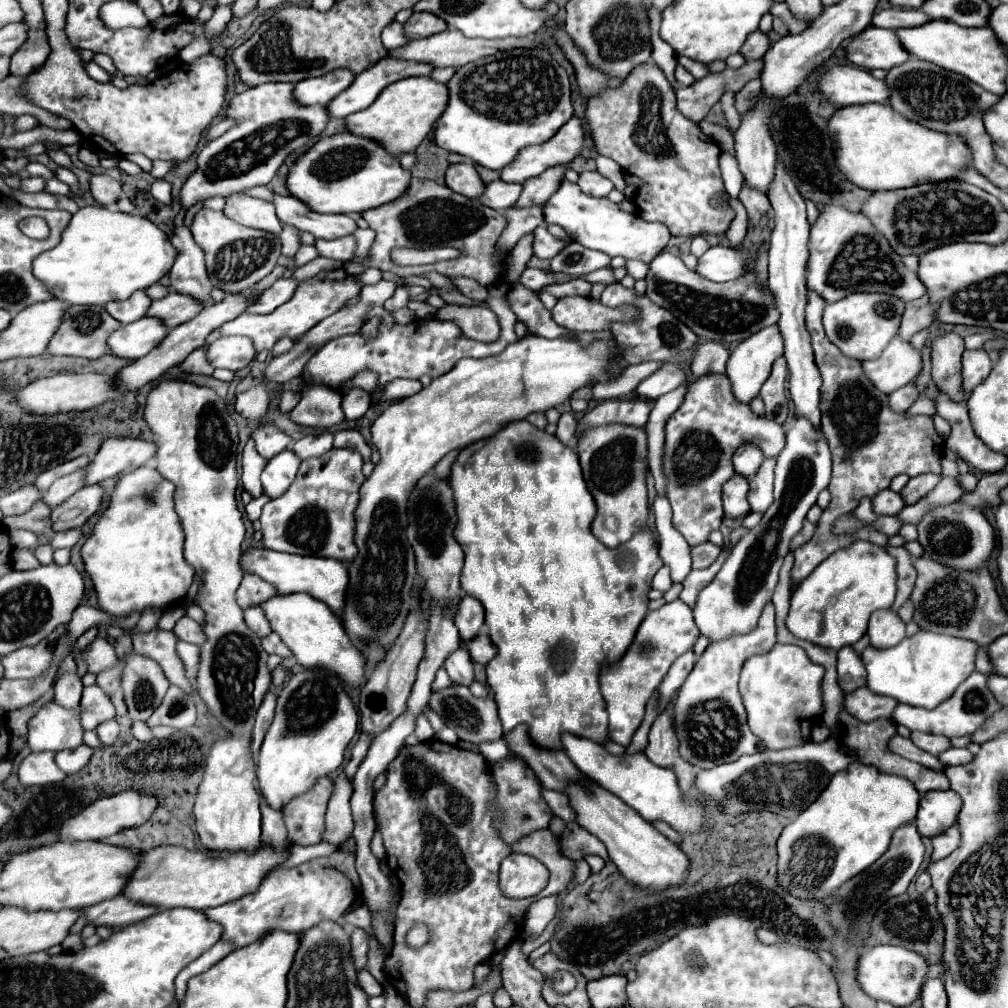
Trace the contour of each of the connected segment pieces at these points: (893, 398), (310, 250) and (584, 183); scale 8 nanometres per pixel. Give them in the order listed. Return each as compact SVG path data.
M906 384L904 388L898 388L896 392L892 392L888 396L888 404L890 404L890 408L894 412L906 412L914 404L916 398L918 398L916 386L914 384Z
M300 246L300 250L298 250L296 256L294 256L294 260L296 260L296 268L308 264L308 262L314 260L316 256L318 256L318 252L316 252L314 246Z
M582 172L580 180L578 180L578 186L582 188L584 194L596 196L596 198L598 196L608 196L610 190L614 188L614 184L598 172Z

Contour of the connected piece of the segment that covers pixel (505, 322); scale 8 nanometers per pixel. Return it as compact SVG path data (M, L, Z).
M499 281L495 285L487 288L489 297L487 302L490 308L495 311L501 325L502 334L496 342L484 344L466 338L460 328L452 322L438 322L436 318L430 320L416 320L408 326L396 324L394 328L386 328L384 324L378 330L378 336L374 340L366 340L362 334L348 334L340 336L336 340L330 340L320 352L308 362L308 368L304 368L302 378L308 384L324 384L324 386L338 386L344 380L356 376L356 372L362 370L374 370L380 374L380 384L376 392L372 392L372 398L380 394L382 386L386 386L394 378L420 378L422 374L428 374L432 378L438 378L446 372L450 372L458 360L462 358L486 358L494 356L494 352L502 352L512 340L518 336L514 334L514 322L516 316L510 310L510 306L504 299L508 292L508 285L504 281Z

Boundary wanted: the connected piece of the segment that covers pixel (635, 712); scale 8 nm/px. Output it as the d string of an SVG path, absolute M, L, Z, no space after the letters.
M682 600L664 604L662 608L648 612L642 624L638 626L632 644L614 664L608 664L600 672L600 686L608 708L608 734L614 742L628 746L630 738L642 722L642 708L646 708L648 698L654 694L662 678L666 676L672 662L684 652L692 650L700 632L692 620L692 608Z

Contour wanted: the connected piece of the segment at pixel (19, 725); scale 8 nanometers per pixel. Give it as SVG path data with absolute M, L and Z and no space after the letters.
M45 694L38 699L38 702L32 706L26 706L22 710L14 710L8 714L8 728L12 730L12 734L18 734L18 736L26 736L26 726L28 726L28 720L38 712L38 708L53 699L53 696Z

